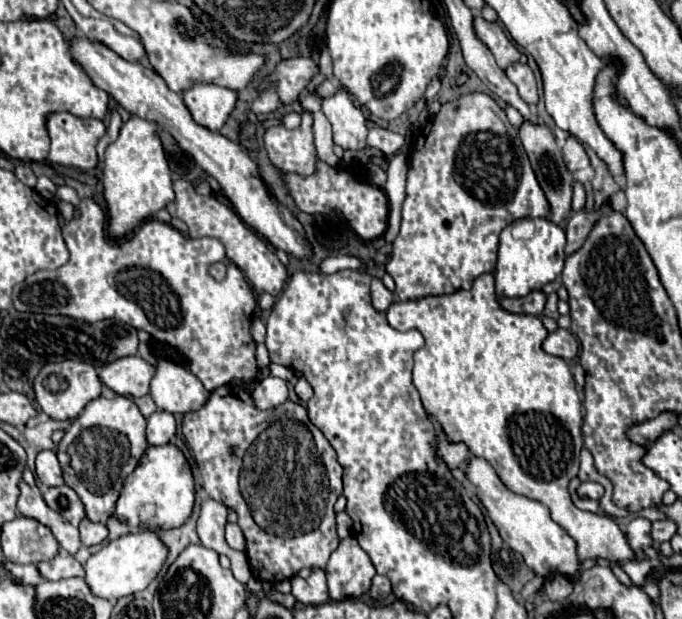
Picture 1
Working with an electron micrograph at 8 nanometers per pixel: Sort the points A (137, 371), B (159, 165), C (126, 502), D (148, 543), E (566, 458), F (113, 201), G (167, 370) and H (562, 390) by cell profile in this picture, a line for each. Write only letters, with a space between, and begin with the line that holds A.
A
B F
C
D
E H
G

